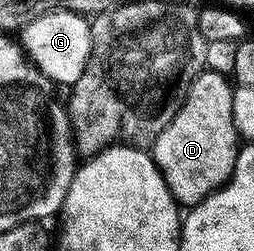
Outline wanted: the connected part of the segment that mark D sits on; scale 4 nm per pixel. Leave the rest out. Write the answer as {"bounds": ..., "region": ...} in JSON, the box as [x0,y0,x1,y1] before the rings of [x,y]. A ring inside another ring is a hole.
{"bounds":[150,69,238,209],"region":[[[205,69],[194,76],[179,108],[171,121],[158,133],[158,137],[150,148],[152,160],[160,170],[160,176],[166,181],[170,193],[181,208],[191,209],[200,203],[207,195],[213,195],[217,189],[223,187],[232,176],[238,154],[238,136],[234,125],[232,112],[233,84],[223,74]]]}

